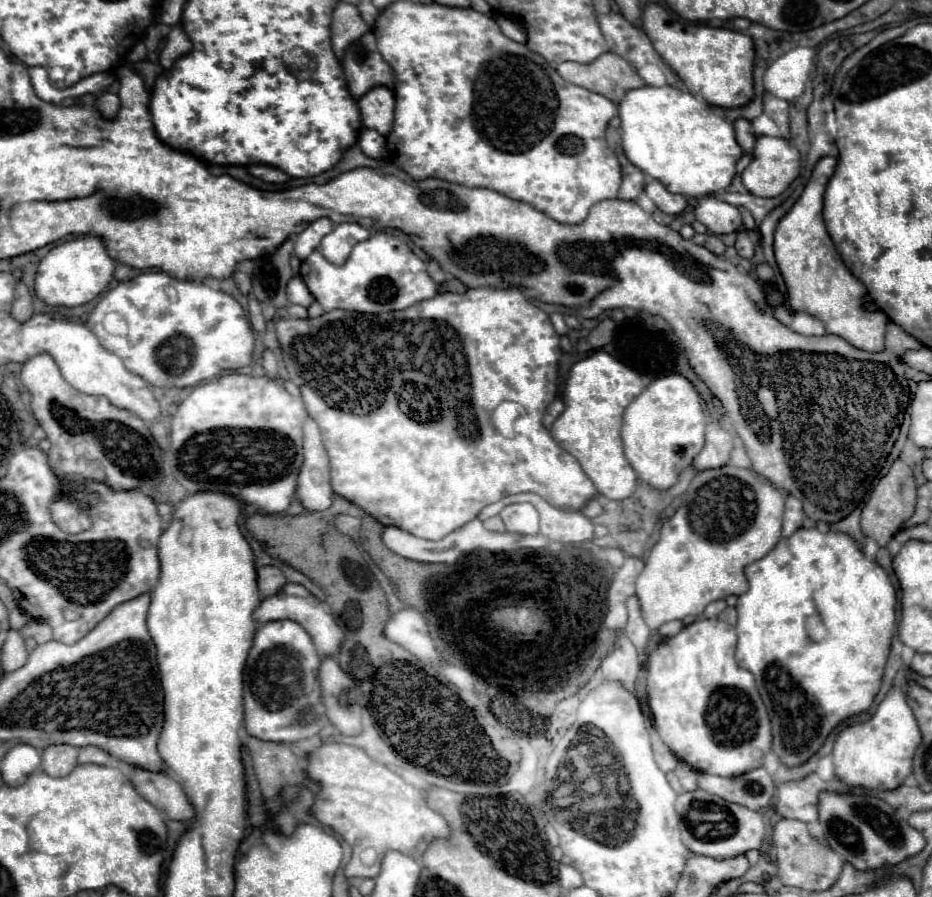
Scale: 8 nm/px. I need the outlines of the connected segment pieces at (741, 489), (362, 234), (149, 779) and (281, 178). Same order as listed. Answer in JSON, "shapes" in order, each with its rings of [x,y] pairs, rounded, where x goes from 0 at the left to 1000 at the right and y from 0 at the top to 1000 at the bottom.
{"shapes":[[[[773,520],[749,526],[736,551],[732,564],[721,577],[717,577],[708,591],[708,602],[697,613],[693,631],[682,647],[682,664],[687,669],[691,693],[697,702],[706,702],[710,696],[721,691],[734,691],[736,687],[749,687],[755,678],[773,667],[783,662],[798,662],[803,658],[800,631],[820,622],[839,600],[839,575],[841,575],[841,555],[839,551],[815,537],[809,524]]],[[[371,247],[371,250],[363,250],[358,252],[358,256],[345,265],[343,272],[343,281],[361,297],[367,297],[378,276],[384,270],[391,270],[393,265],[397,265],[397,256],[393,256],[391,252],[384,252],[380,247]]],[[[139,854],[142,876],[170,903],[180,905],[185,914],[204,914],[206,899],[195,881],[195,874],[180,861],[161,861],[150,854]]],[[[266,185],[266,192],[268,192],[270,196],[277,196],[277,198],[281,198],[281,201],[294,203],[294,205],[300,205],[300,203],[307,203],[307,201],[309,201],[309,196],[307,196],[303,190],[292,187],[292,185]]]]}

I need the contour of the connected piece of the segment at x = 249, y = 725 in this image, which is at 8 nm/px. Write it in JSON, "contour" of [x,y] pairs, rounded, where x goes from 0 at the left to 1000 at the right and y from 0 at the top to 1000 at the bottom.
{"contour":[[[311,691],[279,698],[262,747],[262,812],[268,821],[288,827],[320,827],[339,821],[350,807],[341,760],[343,734],[335,711]]]}

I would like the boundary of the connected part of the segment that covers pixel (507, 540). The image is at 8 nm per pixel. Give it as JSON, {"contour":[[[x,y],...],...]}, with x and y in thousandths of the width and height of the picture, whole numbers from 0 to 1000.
{"contour":[[[509,577],[509,580],[502,582],[500,586],[487,591],[485,595],[481,595],[481,598],[476,598],[474,602],[468,602],[468,604],[455,602],[455,600],[446,600],[446,598],[438,595],[438,593],[425,589],[425,586],[414,586],[412,593],[410,593],[410,602],[412,602],[412,606],[414,606],[421,615],[425,615],[425,618],[429,618],[429,620],[433,620],[433,622],[438,622],[438,624],[459,627],[459,629],[466,629],[466,627],[487,629],[487,627],[491,627],[494,620],[506,618],[506,615],[511,615],[511,613],[524,613],[524,615],[549,613],[549,611],[554,611],[554,609],[552,609],[552,606],[554,606],[554,600],[556,600],[554,595],[545,595],[545,593],[541,593],[541,595],[524,593],[513,577]]]}

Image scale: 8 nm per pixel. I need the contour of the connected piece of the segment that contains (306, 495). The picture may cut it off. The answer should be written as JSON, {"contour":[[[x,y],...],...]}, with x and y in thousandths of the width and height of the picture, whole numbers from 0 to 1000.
{"contour":[[[335,466],[326,473],[326,517],[324,528],[320,528],[320,551],[318,555],[328,569],[341,571],[356,562],[354,544],[354,513],[343,491],[343,479]]]}

